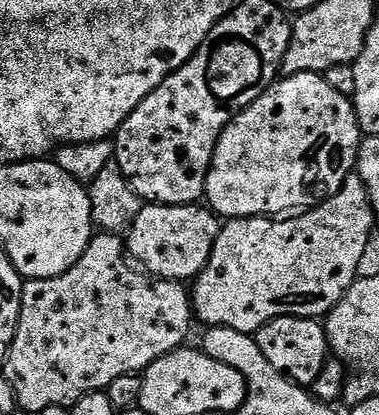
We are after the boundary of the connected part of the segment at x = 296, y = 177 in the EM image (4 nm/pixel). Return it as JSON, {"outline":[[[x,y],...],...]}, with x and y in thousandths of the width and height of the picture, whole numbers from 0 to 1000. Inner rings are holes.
{"outline":[[[847,178],[736,186],[699,227],[596,301],[596,316],[565,359],[544,436],[538,477],[551,504],[596,530],[744,520],[757,511],[826,501],[900,458],[945,386],[950,316],[931,243],[860,193]]]}

